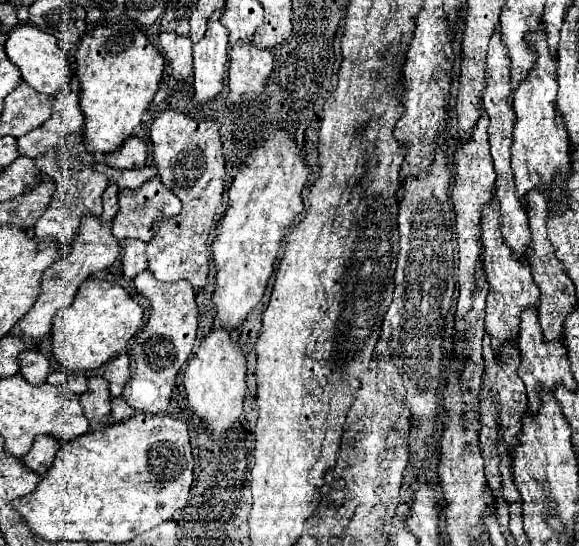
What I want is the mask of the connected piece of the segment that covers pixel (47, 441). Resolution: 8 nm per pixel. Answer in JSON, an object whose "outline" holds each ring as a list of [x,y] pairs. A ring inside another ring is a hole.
{"outline":[[[38,435],[34,439],[32,449],[24,455],[22,461],[34,473],[44,475],[52,467],[52,461],[60,449],[62,449],[62,443],[54,435]]]}

